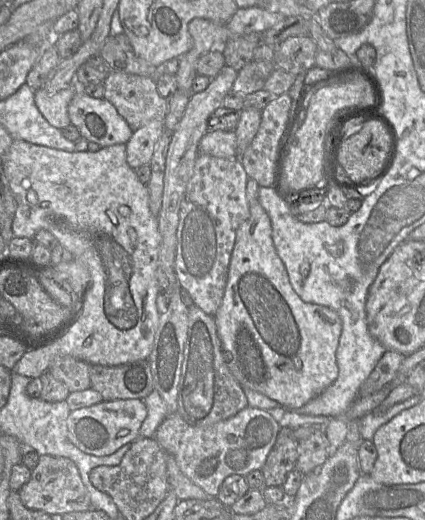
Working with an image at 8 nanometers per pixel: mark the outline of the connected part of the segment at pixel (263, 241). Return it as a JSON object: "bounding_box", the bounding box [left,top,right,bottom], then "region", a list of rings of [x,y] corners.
{"bounding_box":[214,177,342,410],"region":[[[248,177],[246,195],[250,216],[237,230],[223,300],[214,319],[225,362],[241,386],[277,401],[287,410],[297,410],[320,395],[338,377],[336,351],[342,321],[333,309],[304,302],[294,291],[273,243],[271,220],[259,202],[259,187]]]}

